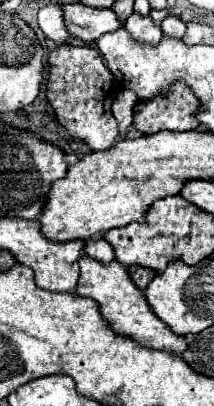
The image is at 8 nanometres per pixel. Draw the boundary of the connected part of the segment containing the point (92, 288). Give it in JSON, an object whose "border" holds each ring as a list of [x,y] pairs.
{"border":[[[81,256],[79,260],[81,266],[81,276],[75,288],[75,294],[83,296],[83,298],[91,298],[99,304],[99,312],[105,318],[105,322],[111,326],[111,330],[115,330],[117,336],[125,336],[131,338],[147,348],[153,350],[165,350],[165,352],[175,352],[175,354],[183,354],[183,350],[187,348],[185,338],[177,336],[175,332],[171,332],[149,308],[147,300],[143,298],[141,290],[137,290],[137,286],[133,284],[133,280],[129,278],[127,270],[117,262],[111,260],[109,264],[103,264],[99,260],[93,260],[89,256]]]}

